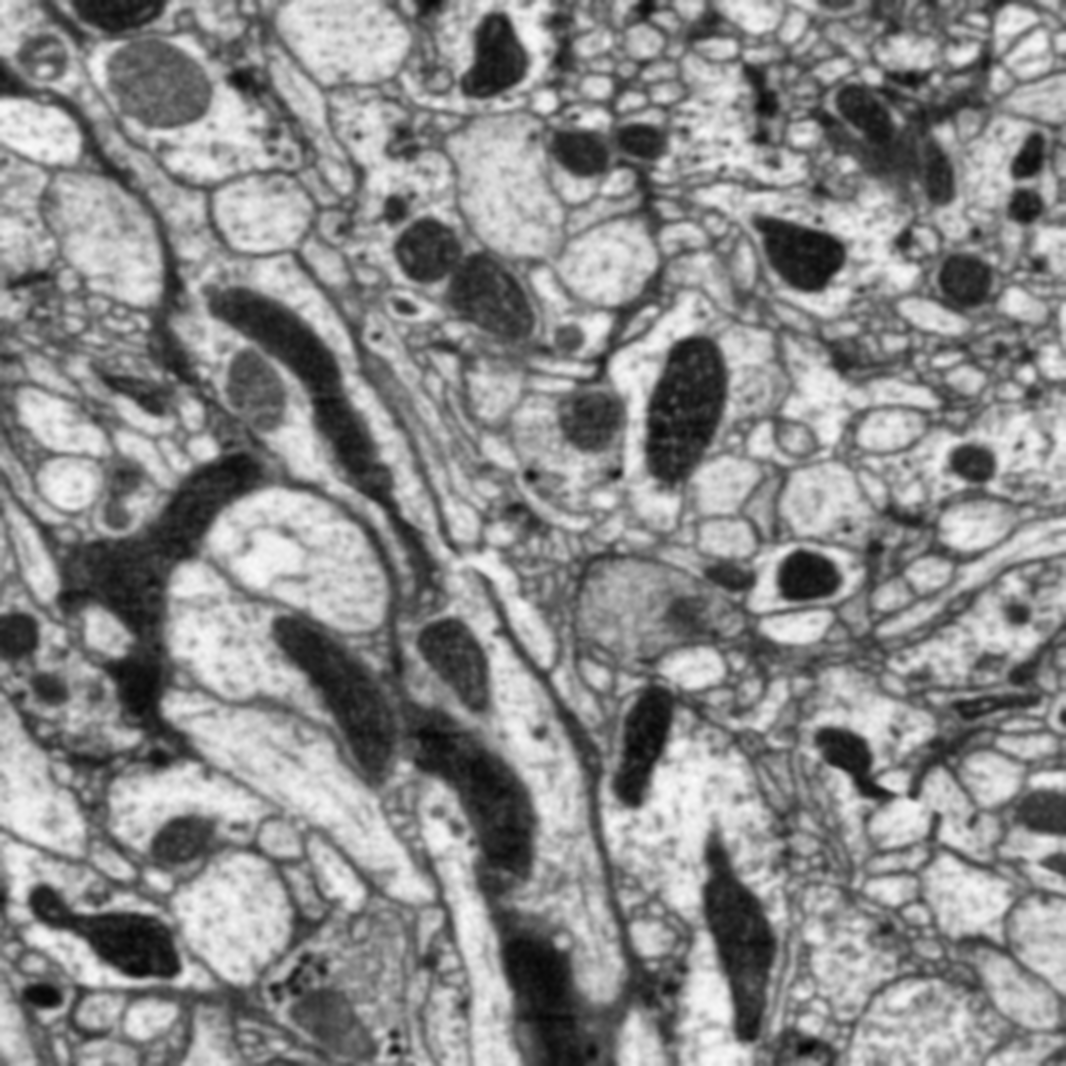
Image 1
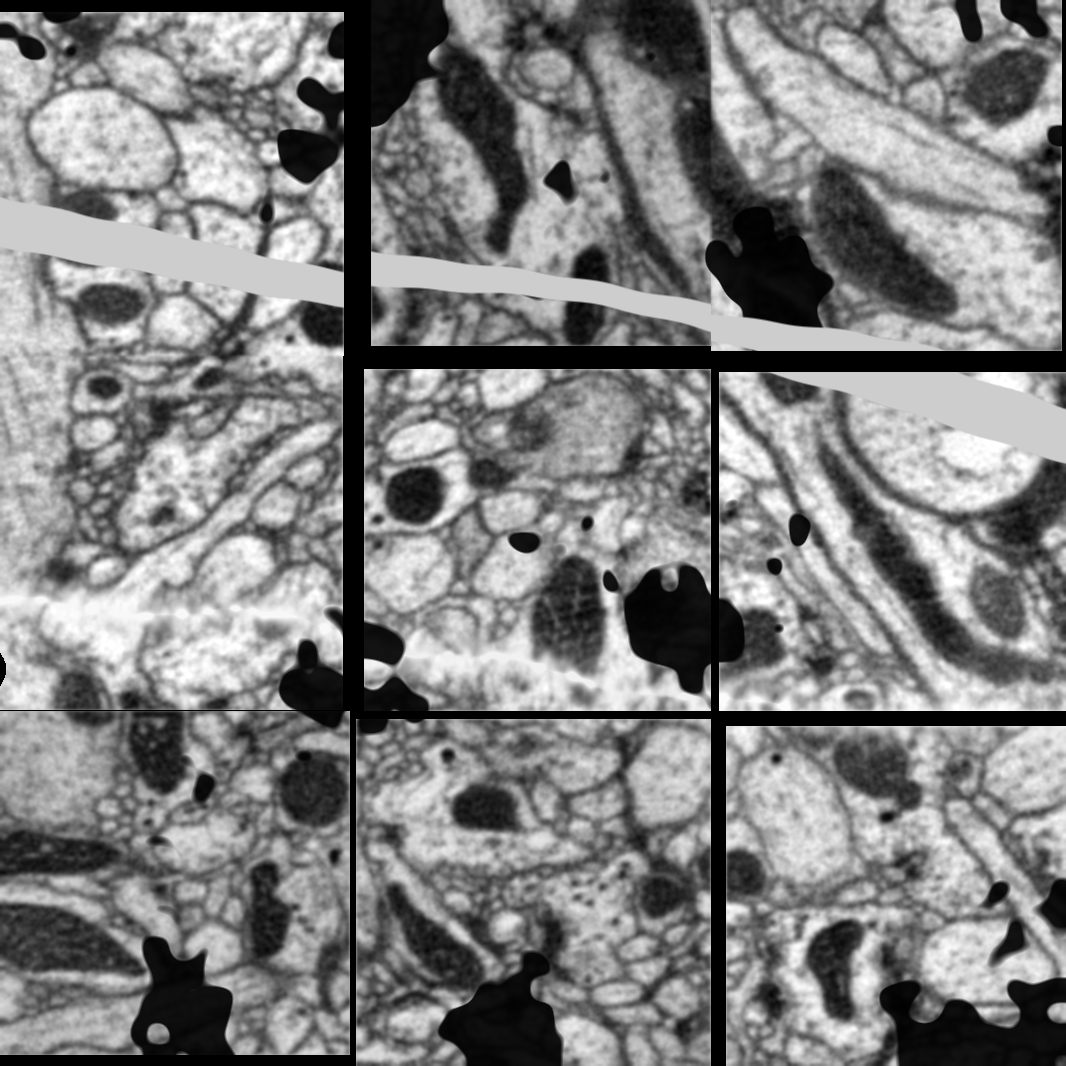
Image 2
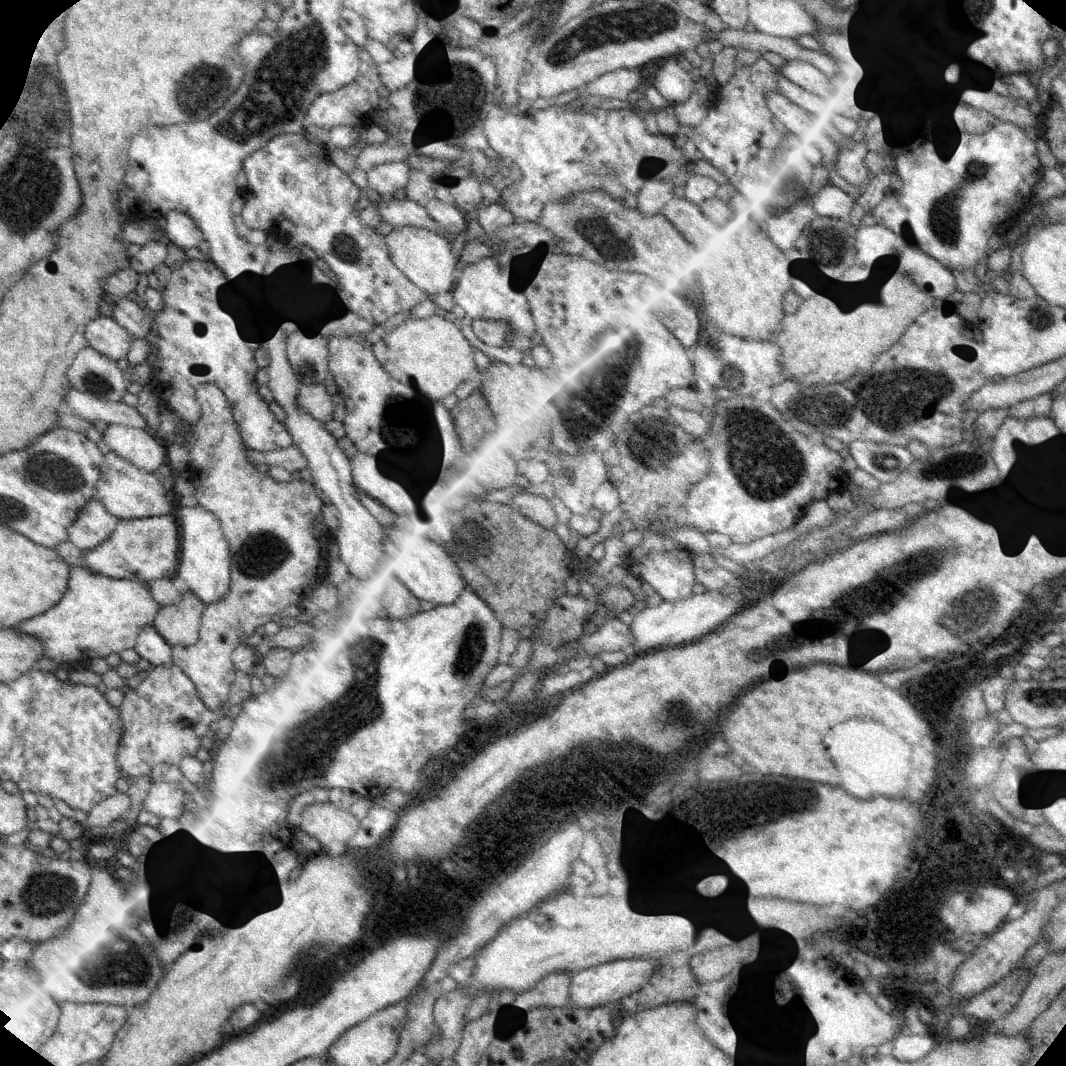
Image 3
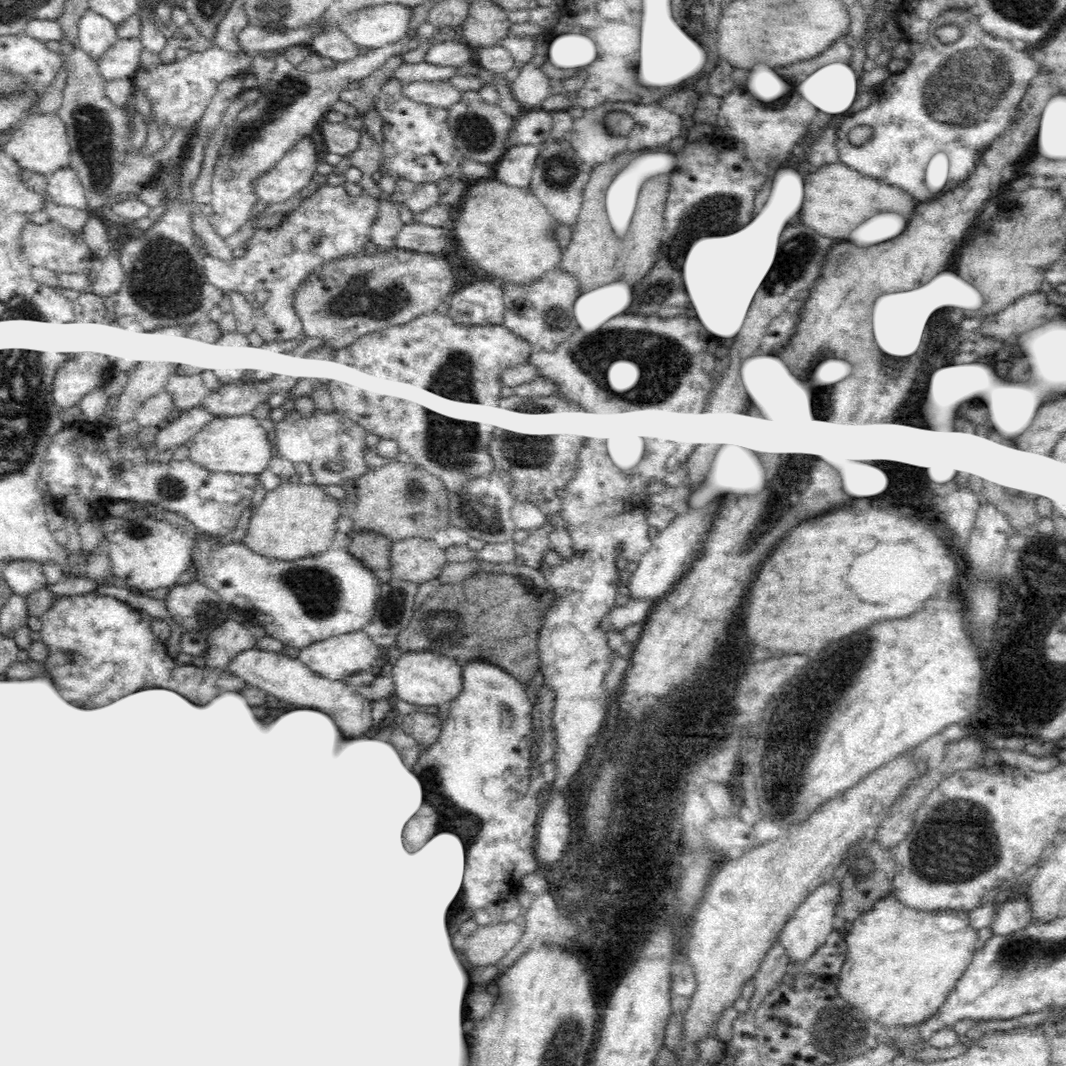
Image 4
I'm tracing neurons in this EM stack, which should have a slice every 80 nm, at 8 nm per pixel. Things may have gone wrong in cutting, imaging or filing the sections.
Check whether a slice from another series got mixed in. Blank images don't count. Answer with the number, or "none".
none

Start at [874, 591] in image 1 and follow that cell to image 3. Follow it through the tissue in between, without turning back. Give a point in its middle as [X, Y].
[314, 398]

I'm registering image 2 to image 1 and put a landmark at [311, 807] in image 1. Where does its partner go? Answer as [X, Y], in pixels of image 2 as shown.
[893, 134]

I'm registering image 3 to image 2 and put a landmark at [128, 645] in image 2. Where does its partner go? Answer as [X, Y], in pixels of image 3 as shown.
[221, 163]

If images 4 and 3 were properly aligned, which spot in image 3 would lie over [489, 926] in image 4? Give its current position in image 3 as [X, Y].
[331, 806]

